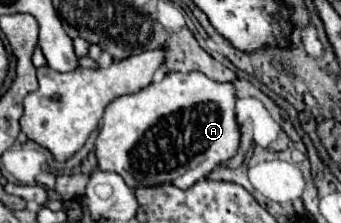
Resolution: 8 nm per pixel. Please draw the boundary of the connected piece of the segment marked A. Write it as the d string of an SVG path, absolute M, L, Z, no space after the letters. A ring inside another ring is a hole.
M168 72L160 82L116 98L108 104L100 134L96 140L96 158L100 170L118 172L130 188L172 182L188 188L206 178L216 166L230 160L240 148L240 124L236 120L236 86L232 82L216 82L202 72Z

